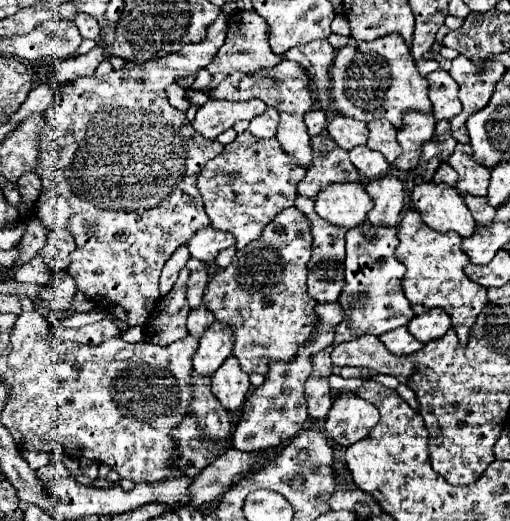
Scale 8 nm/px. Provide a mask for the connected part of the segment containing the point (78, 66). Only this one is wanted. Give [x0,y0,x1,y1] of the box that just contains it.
[54,44,104,82]

